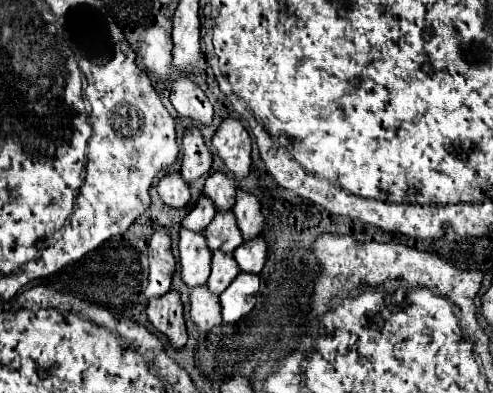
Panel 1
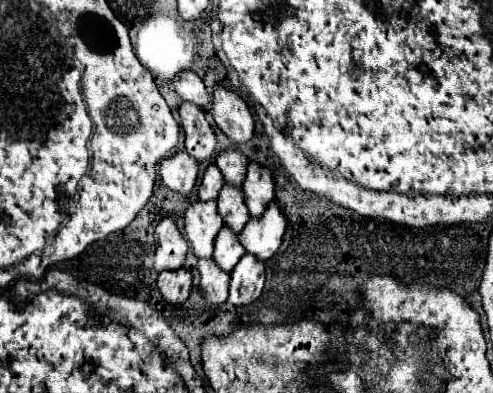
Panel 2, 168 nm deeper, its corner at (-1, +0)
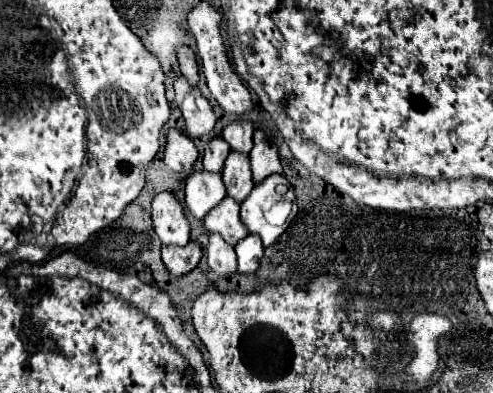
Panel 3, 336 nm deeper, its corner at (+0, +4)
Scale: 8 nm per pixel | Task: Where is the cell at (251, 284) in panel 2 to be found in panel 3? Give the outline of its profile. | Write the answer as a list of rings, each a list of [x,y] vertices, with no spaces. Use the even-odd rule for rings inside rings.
[[[247,234],[243,240],[235,244],[237,260],[239,260],[239,272],[251,274],[257,270],[259,260],[263,256],[263,242],[259,234]]]

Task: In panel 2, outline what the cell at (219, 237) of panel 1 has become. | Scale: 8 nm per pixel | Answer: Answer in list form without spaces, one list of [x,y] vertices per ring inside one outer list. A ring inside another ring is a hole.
[[[224,186],[220,190],[218,214],[222,216],[224,226],[230,228],[234,234],[242,232],[250,214],[248,214],[248,208],[244,206],[244,196],[240,194],[240,190],[232,190],[232,186]]]

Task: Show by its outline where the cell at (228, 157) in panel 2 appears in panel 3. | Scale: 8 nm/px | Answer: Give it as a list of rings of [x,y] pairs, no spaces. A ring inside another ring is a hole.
[[[233,120],[223,128],[223,138],[231,148],[239,152],[249,152],[253,148],[253,122],[251,120]]]

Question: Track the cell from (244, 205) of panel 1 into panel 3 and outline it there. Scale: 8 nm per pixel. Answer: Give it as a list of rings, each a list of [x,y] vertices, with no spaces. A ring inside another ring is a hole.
[[[261,128],[255,130],[255,146],[253,150],[249,152],[251,156],[251,168],[253,168],[253,180],[259,182],[275,172],[281,172],[281,162],[279,162],[279,152],[277,152],[277,146],[267,142],[265,134]]]

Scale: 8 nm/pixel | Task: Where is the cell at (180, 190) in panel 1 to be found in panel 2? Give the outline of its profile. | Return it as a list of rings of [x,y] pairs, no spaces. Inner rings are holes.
[[[180,150],[172,158],[166,158],[160,162],[158,174],[170,190],[174,190],[182,196],[188,196],[196,184],[198,164],[194,162],[194,158],[188,158],[188,154],[184,150]]]

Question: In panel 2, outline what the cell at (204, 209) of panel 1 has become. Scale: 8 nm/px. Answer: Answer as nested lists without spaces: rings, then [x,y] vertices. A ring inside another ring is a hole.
[[[210,164],[208,170],[204,172],[204,178],[202,178],[202,184],[198,188],[198,196],[200,196],[200,202],[208,202],[208,200],[216,200],[220,190],[224,186],[224,180],[220,178],[220,170],[216,170],[216,164]]]

